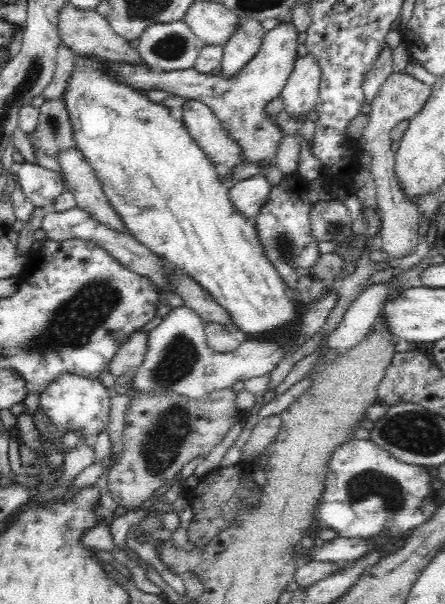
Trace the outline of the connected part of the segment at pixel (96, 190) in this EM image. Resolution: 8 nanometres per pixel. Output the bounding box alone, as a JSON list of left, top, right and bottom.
[59,148,132,236]

